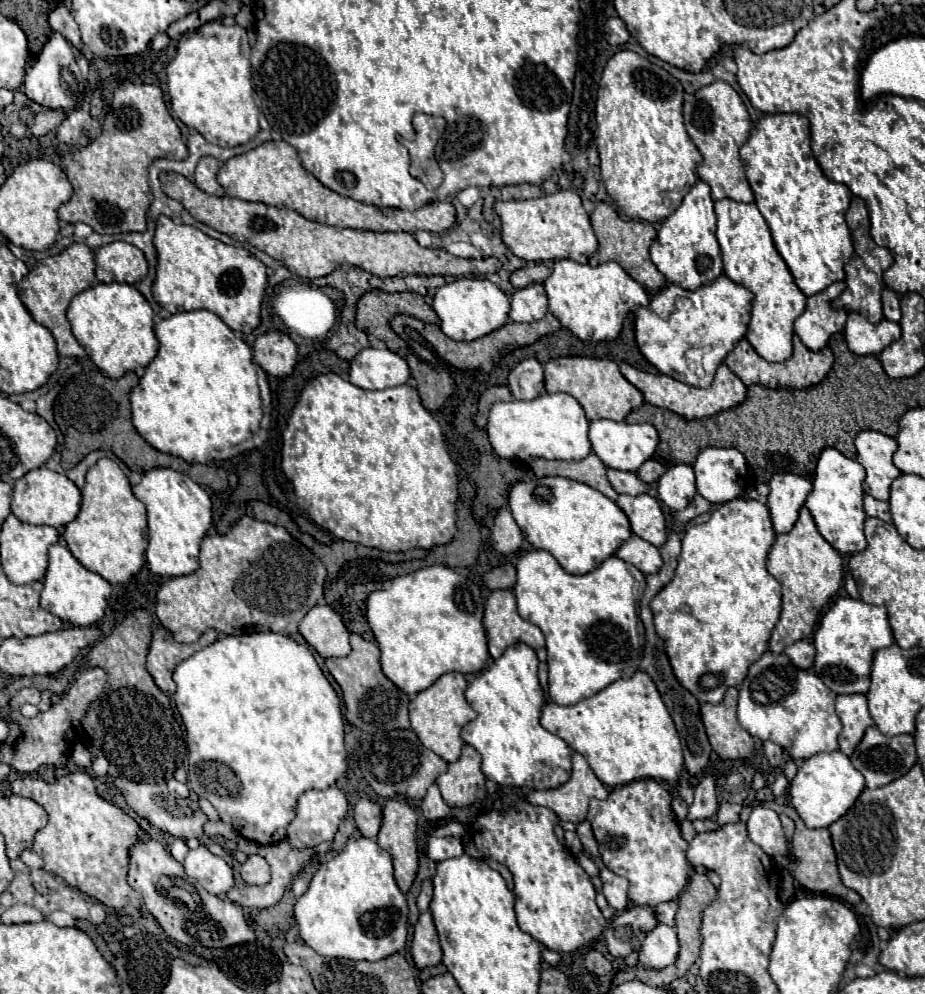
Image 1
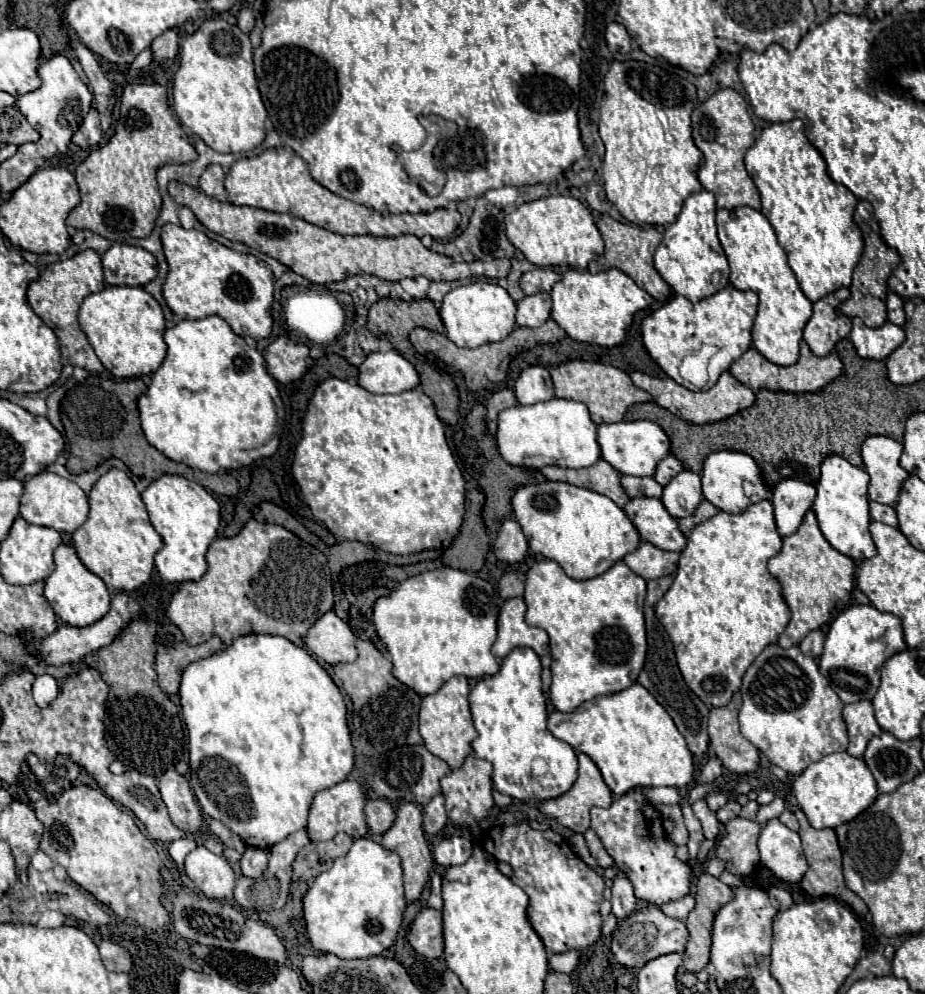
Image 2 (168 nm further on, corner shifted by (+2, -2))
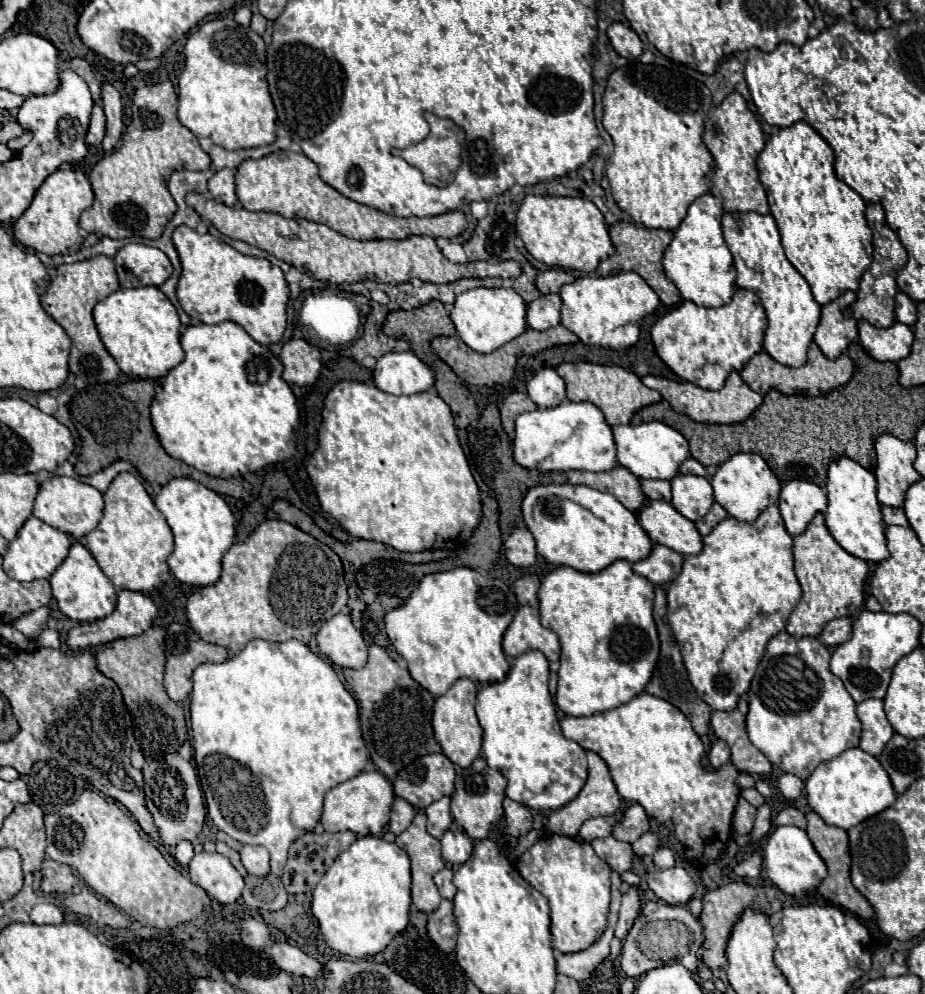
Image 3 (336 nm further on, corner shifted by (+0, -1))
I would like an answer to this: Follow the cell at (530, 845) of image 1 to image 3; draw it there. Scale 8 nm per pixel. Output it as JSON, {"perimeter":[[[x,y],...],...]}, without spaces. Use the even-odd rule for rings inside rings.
{"perimeter":[[[545,836],[516,862],[524,880],[540,890],[552,908],[552,946],[570,954],[590,948],[608,926],[610,866],[586,842],[568,836]]]}

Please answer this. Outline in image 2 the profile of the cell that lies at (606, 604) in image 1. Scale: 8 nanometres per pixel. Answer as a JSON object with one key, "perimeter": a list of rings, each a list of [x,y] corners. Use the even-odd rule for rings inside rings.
{"perimeter":[[[550,559],[536,561],[528,569],[524,585],[526,623],[550,635],[550,701],[558,711],[574,711],[580,703],[622,691],[638,679],[646,657],[646,627],[642,607],[638,605],[638,591],[630,575],[632,571],[624,561],[586,581],[570,579]]]}

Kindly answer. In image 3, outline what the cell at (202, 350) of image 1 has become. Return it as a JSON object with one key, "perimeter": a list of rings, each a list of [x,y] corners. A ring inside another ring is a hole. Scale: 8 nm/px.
{"perimeter":[[[236,322],[190,326],[180,342],[186,358],[166,374],[162,394],[156,394],[150,408],[152,426],[164,450],[172,458],[216,478],[256,472],[290,458],[296,450],[296,442],[291,442],[291,438],[300,426],[300,406],[292,388],[282,378],[282,362]]]}

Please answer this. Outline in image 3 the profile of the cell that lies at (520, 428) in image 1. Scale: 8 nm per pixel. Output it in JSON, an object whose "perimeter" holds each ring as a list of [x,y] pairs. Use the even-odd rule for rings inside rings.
{"perimeter":[[[562,402],[556,408],[538,408],[520,414],[516,418],[514,460],[528,470],[542,472],[608,472],[618,466],[612,426],[606,422],[602,410],[590,402]]]}

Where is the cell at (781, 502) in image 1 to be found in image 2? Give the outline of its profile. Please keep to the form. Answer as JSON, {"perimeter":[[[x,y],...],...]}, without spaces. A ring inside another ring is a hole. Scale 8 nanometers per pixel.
{"perimeter":[[[784,479],[774,487],[772,505],[776,527],[782,537],[792,535],[800,527],[804,513],[812,507],[814,497],[816,489],[798,479]]]}

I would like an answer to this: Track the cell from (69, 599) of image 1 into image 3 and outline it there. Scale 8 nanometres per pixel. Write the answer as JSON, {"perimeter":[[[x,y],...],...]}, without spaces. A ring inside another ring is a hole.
{"perimeter":[[[80,542],[72,544],[66,560],[52,574],[50,586],[52,586],[52,596],[56,598],[60,612],[78,622],[94,622],[94,620],[106,618],[116,606],[116,590],[110,578],[100,570],[90,550]]]}

